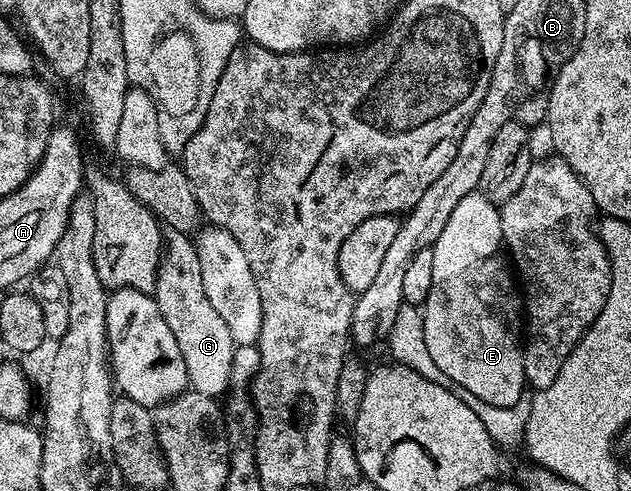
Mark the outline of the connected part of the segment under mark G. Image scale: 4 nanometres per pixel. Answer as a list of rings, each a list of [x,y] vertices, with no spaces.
[[[170,230],[164,238],[164,253],[158,263],[158,275],[154,281],[152,297],[158,302],[160,316],[172,328],[172,336],[176,336],[176,344],[180,344],[180,352],[184,356],[186,371],[190,377],[189,385],[199,394],[222,396],[227,393],[227,382],[230,379],[230,365],[233,364],[235,344],[228,324],[224,324],[220,312],[212,308],[212,300],[208,300],[208,292],[204,290],[204,280],[200,276],[200,256],[198,247],[191,235]]]

